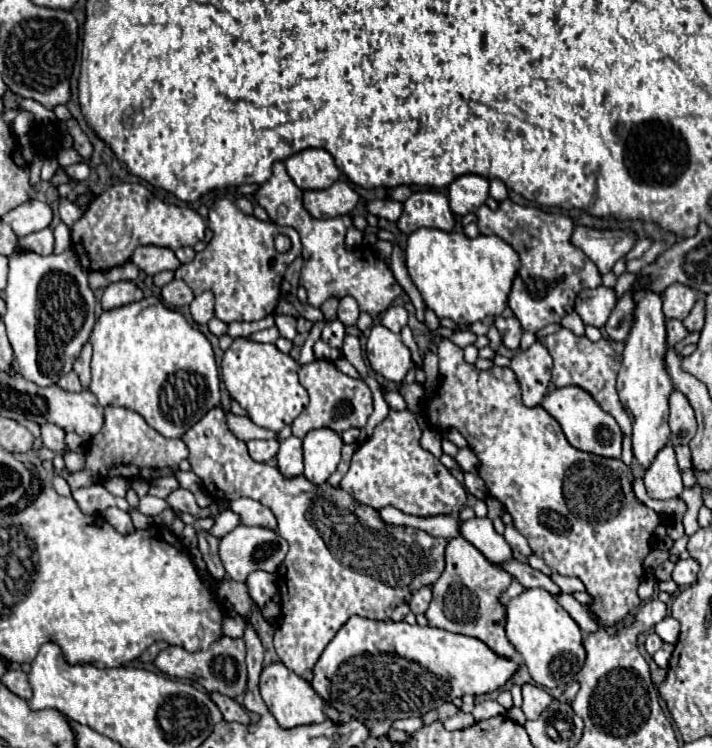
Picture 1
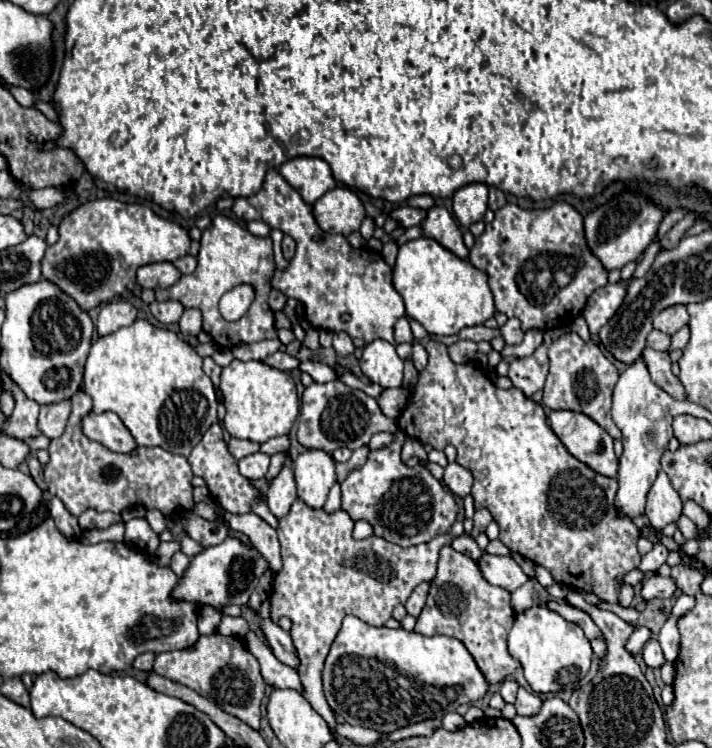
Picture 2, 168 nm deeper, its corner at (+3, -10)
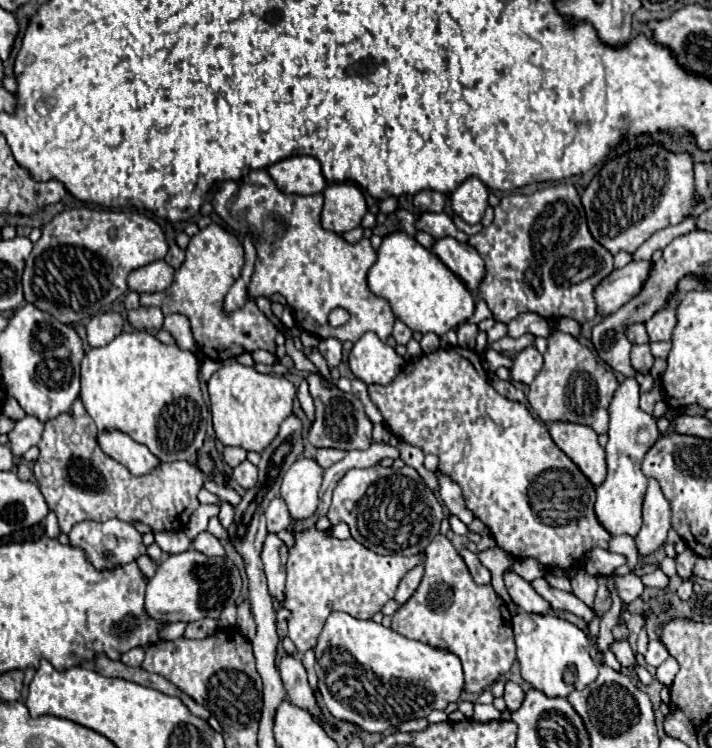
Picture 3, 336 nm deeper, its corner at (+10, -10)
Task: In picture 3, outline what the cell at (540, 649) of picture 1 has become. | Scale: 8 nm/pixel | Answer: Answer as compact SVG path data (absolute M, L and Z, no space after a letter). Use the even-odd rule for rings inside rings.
M519 612L513 618L513 632L517 644L517 660L523 678L543 694L557 698L569 696L573 690L589 686L597 678L597 664L591 660L591 644L583 630L559 616L539 616Z

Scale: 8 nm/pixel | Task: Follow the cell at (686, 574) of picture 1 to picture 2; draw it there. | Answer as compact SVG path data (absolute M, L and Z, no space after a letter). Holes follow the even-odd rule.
M650 574L644 582L642 582L642 598L644 600L654 600L654 598L660 598L660 600L666 600L666 598L672 598L676 592L676 584L672 584L672 578L664 578L664 576L656 576L656 574Z

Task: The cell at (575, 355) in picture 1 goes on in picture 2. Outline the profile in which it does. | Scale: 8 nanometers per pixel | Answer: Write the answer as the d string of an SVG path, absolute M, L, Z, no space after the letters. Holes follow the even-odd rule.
M566 334L552 342L548 350L550 374L544 386L544 404L552 410L574 410L590 416L612 438L620 440L622 432L612 420L612 388L618 380L618 370L600 352L594 342L584 342L578 334Z

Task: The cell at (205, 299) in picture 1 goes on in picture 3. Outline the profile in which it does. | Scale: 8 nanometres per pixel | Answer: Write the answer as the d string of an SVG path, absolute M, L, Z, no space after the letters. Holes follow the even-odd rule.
M169 314L169 316L165 316L163 330L167 330L175 338L175 344L181 350L197 352L197 344L193 340L193 334L191 334L191 328L189 328L187 316L183 316L183 314Z

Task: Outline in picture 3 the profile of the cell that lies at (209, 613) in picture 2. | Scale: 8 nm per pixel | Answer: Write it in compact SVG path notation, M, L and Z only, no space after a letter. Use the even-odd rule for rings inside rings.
M167 624L161 632L159 632L159 642L167 642L167 640L177 640L179 636L183 636L187 624Z

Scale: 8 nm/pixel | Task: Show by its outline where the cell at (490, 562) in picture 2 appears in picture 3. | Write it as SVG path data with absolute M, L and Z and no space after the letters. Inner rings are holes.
M505 572L505 586L507 592L511 596L511 600L525 612L533 612L533 614L553 614L555 610L551 608L551 604L547 600L543 600L529 582L525 582L521 576L517 576L515 572Z

